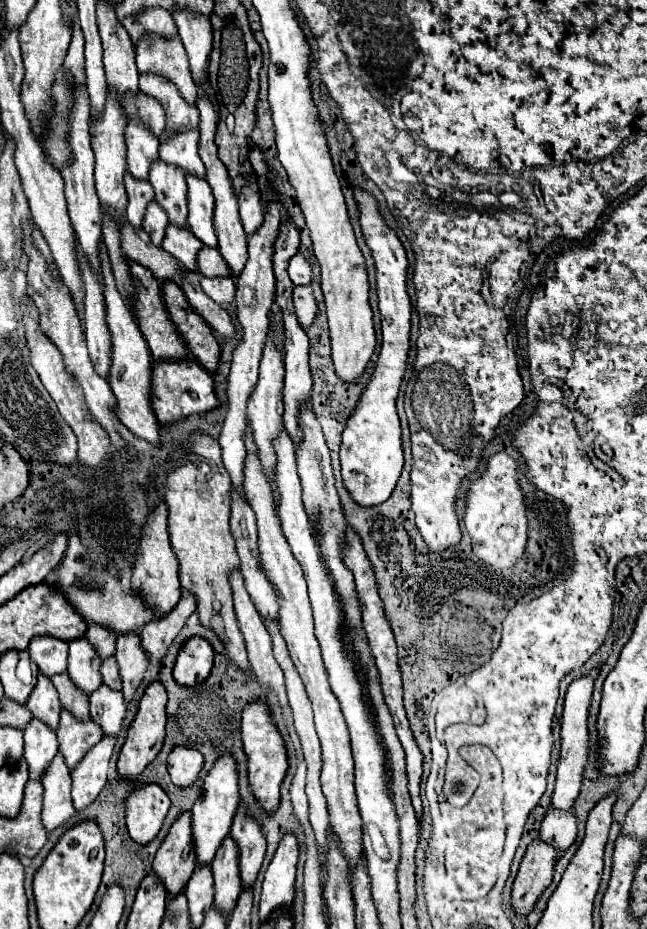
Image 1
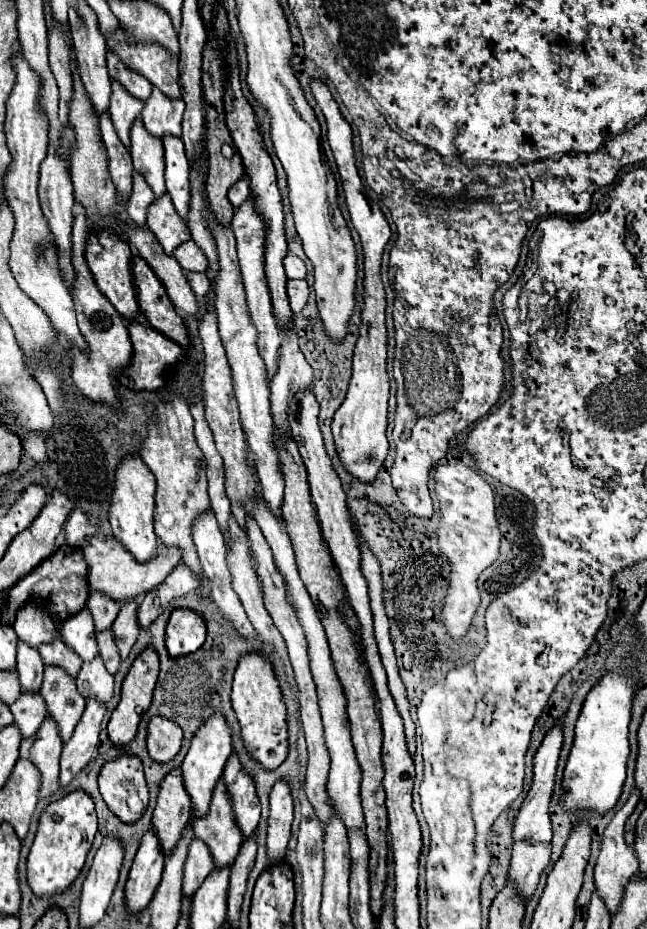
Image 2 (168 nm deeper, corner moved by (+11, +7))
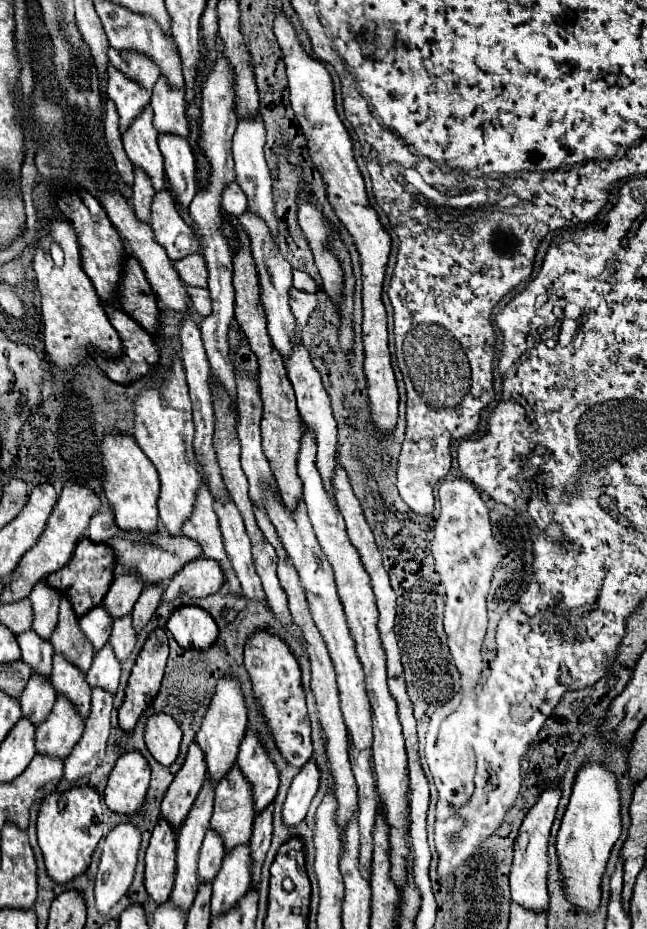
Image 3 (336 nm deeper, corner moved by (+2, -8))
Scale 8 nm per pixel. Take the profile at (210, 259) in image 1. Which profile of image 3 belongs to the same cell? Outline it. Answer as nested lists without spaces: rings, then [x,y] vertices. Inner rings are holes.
[[[192,254],[192,256],[186,256],[186,258],[178,260],[178,262],[174,262],[174,268],[178,270],[180,278],[188,286],[206,288],[206,284],[208,284],[208,272],[206,272],[204,258],[200,254]]]

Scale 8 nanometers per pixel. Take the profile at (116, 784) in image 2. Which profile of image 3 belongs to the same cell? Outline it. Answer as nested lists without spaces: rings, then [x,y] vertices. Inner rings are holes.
[[[126,752],[118,758],[104,790],[106,806],[116,814],[134,816],[142,810],[150,784],[150,766],[140,752]]]

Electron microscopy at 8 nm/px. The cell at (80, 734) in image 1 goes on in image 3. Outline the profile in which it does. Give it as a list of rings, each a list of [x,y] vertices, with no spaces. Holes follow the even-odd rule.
[[[54,656],[54,670],[50,676],[50,682],[58,696],[64,696],[66,700],[76,706],[82,720],[90,714],[90,686],[86,684],[86,676],[68,660],[62,656]]]

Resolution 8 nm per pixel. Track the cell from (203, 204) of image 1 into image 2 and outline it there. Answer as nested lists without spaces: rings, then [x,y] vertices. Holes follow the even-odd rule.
[[[163,135],[165,149],[165,185],[173,199],[177,213],[185,219],[189,209],[189,159],[185,155],[183,141],[173,135]]]

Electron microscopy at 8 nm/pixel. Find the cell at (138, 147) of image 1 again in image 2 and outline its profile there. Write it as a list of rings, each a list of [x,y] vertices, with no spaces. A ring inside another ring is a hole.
[[[113,79],[109,113],[111,113],[111,121],[115,125],[115,131],[125,147],[129,147],[129,129],[131,129],[133,121],[141,115],[141,109],[143,109],[143,103],[139,99],[135,99],[119,81]]]

